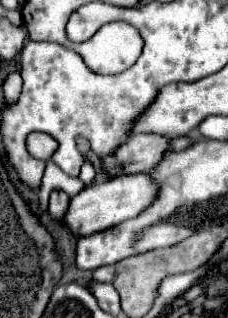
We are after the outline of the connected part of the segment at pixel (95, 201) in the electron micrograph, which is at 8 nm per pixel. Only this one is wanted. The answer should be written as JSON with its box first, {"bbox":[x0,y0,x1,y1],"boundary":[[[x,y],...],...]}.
{"bbox":[63,172,159,236],"boundary":[[[145,172],[117,176],[107,182],[93,182],[91,186],[85,186],[75,198],[71,198],[63,224],[73,234],[79,234],[79,236],[89,236],[89,234],[113,228],[125,220],[131,220],[133,216],[139,216],[149,204],[153,204],[153,200],[157,198],[157,192],[159,192],[157,182]]]}

